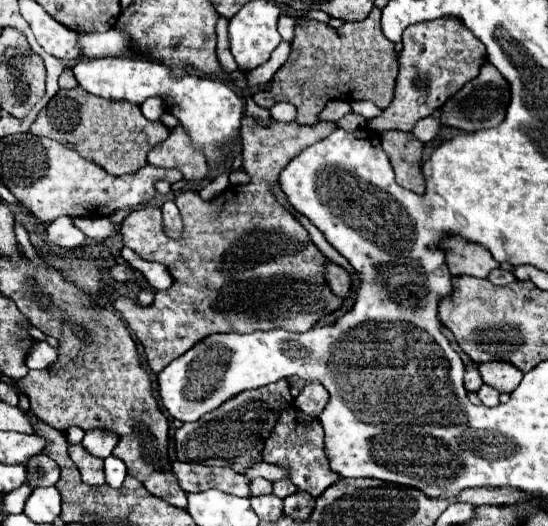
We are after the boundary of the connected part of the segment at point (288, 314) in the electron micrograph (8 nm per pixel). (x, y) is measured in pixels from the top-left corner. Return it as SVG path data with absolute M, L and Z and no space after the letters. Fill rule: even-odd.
M246 114L240 136L242 168L250 176L250 182L242 190L230 186L228 192L210 202L204 202L194 192L178 192L174 202L184 222L182 238L178 240L166 236L162 212L156 206L134 210L122 220L120 234L124 246L142 258L154 258L164 264L174 278L168 290L156 292L150 306L142 306L130 298L114 302L114 308L142 342L152 372L158 374L210 334L250 334L256 330L306 332L320 318L342 306L342 300L330 292L322 278L324 254L320 254L306 228L272 192L284 166L304 148L334 132L334 128L336 122L302 126L296 120L282 124L274 118L270 124L262 124L258 118Z

